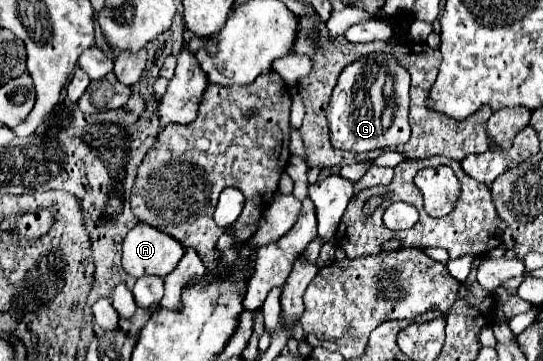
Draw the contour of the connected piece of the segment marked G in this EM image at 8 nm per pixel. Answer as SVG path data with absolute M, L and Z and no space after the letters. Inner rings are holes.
M365 54L361 60L351 62L341 72L337 86L333 90L327 122L329 122L329 138L333 148L349 148L351 152L369 152L377 148L391 148L405 144L411 136L409 128L409 72L397 62L393 54ZM387 70L387 80L383 82L383 108L375 108L369 96L371 86L379 80L379 76Z

